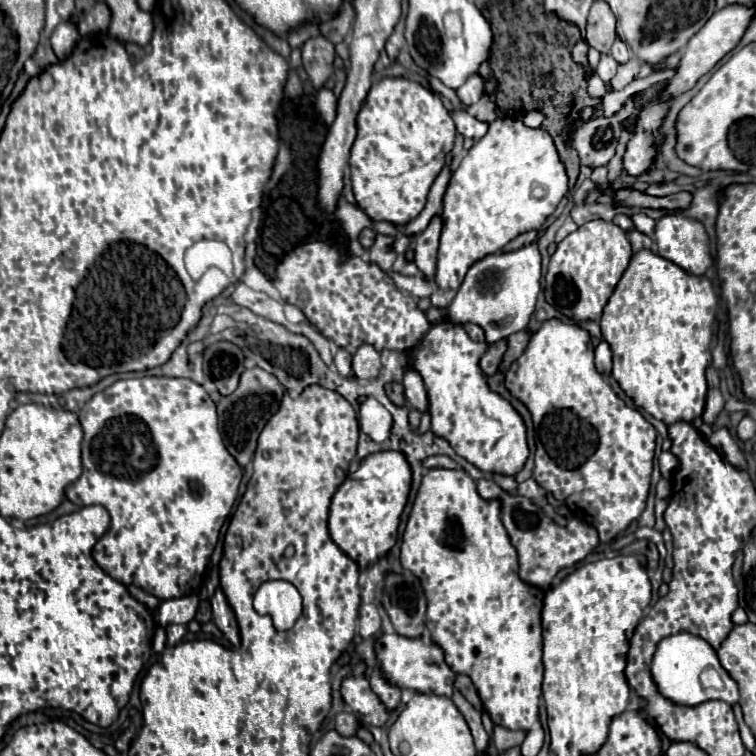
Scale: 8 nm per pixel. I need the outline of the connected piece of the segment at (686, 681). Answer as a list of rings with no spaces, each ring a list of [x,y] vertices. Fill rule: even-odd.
[[[674,633],[674,635],[668,635],[664,637],[658,645],[656,645],[656,653],[652,657],[652,663],[650,663],[650,675],[658,687],[658,693],[662,697],[666,697],[668,701],[676,703],[676,705],[690,705],[690,707],[696,707],[702,703],[702,699],[710,699],[710,701],[716,701],[716,699],[724,699],[726,703],[734,705],[738,703],[740,695],[738,695],[738,685],[736,681],[726,673],[726,669],[722,669],[720,661],[718,661],[718,655],[716,651],[710,647],[710,643],[706,643],[702,637],[698,635],[692,635],[692,633]],[[706,667],[714,667],[722,681],[724,681],[724,689],[718,691],[718,689],[702,689],[700,687],[700,673],[706,669]]]

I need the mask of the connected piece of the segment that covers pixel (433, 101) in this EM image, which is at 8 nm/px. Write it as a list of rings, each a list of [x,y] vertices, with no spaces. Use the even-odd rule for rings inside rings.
[[[384,77],[376,81],[356,117],[356,141],[350,149],[350,181],[356,197],[356,205],[372,221],[388,221],[392,225],[406,225],[420,215],[426,205],[428,191],[446,163],[446,155],[452,151],[456,127],[442,101],[420,83],[402,77]]]

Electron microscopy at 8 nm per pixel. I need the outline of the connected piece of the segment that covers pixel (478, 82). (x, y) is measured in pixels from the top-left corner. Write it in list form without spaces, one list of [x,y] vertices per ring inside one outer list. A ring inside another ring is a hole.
[[[472,75],[456,93],[458,93],[458,99],[462,101],[462,105],[470,107],[484,95],[484,79],[480,75]]]

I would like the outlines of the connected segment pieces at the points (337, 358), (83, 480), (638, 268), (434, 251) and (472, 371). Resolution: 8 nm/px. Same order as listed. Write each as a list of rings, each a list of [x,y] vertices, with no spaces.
[[[340,347],[338,353],[334,355],[334,365],[336,365],[336,369],[338,369],[340,375],[348,377],[352,373],[352,355],[350,355],[350,351],[346,351],[346,349]]]
[[[122,379],[84,403],[78,421],[84,431],[82,475],[64,493],[74,505],[102,505],[110,513],[110,527],[92,549],[98,567],[112,579],[142,587],[160,601],[198,593],[242,479],[242,469],[218,435],[216,405],[206,389],[190,379]]]
[[[642,249],[632,255],[628,269],[618,281],[612,297],[608,299],[600,327],[604,341],[614,353],[614,369],[611,375],[618,381],[622,391],[634,401],[636,407],[650,413],[654,419],[666,425],[678,421],[692,421],[702,415],[706,403],[706,367],[712,361],[710,339],[712,323],[718,311],[718,297],[712,283],[704,275],[686,273],[676,263]]]
[[[436,215],[426,231],[422,231],[414,241],[414,263],[422,271],[424,279],[432,279],[436,273],[436,255],[438,255],[438,237],[442,221]]]
[[[442,321],[430,327],[424,339],[414,347],[414,369],[422,375],[432,415],[432,431],[442,435],[454,451],[488,473],[516,475],[526,459],[526,427],[522,417],[498,393],[488,389],[486,375],[478,367],[488,343],[472,341],[462,325]]]

